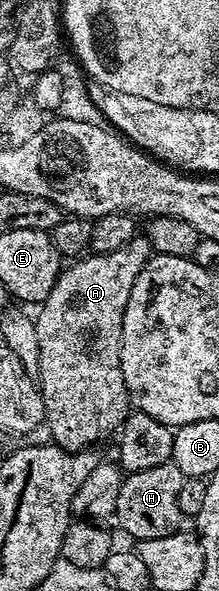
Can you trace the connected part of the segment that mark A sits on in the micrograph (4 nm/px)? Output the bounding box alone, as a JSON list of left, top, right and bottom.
[34,235,152,452]

